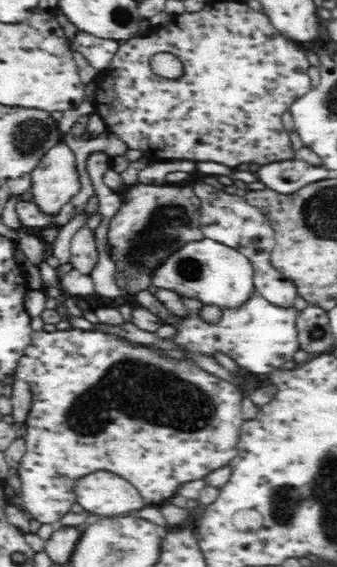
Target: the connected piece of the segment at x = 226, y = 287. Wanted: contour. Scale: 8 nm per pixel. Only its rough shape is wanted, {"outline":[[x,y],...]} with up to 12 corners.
{"outline":[[205,236],[168,253],[150,284],[220,308],[254,291],[250,260]]}

